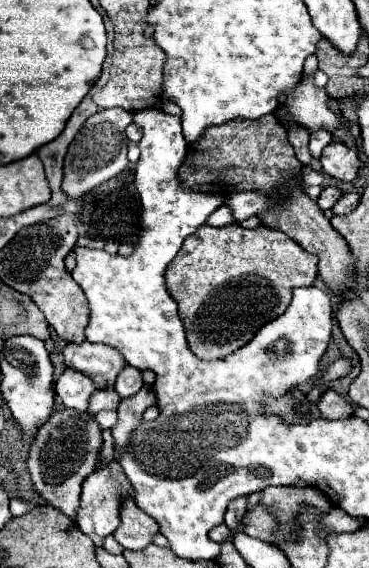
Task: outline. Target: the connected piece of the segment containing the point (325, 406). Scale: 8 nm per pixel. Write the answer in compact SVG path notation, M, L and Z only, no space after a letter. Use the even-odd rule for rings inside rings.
M328 389L318 403L318 409L322 413L324 419L344 419L352 415L352 403L348 403L340 393L336 393L334 389Z

